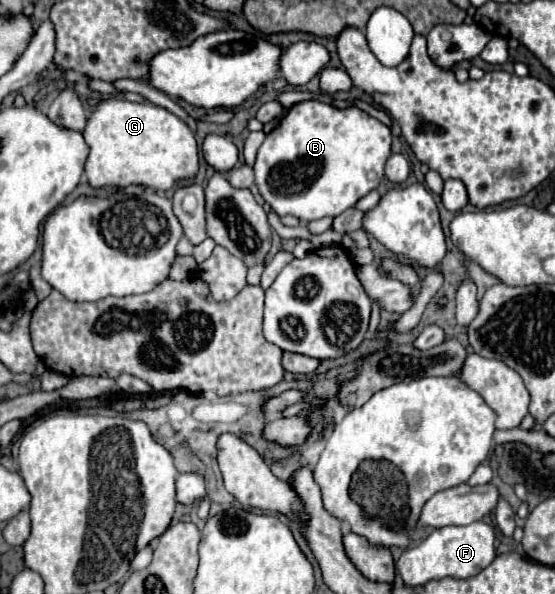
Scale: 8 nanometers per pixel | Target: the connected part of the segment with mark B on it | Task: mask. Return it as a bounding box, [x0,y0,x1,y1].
[253,101,391,223]

